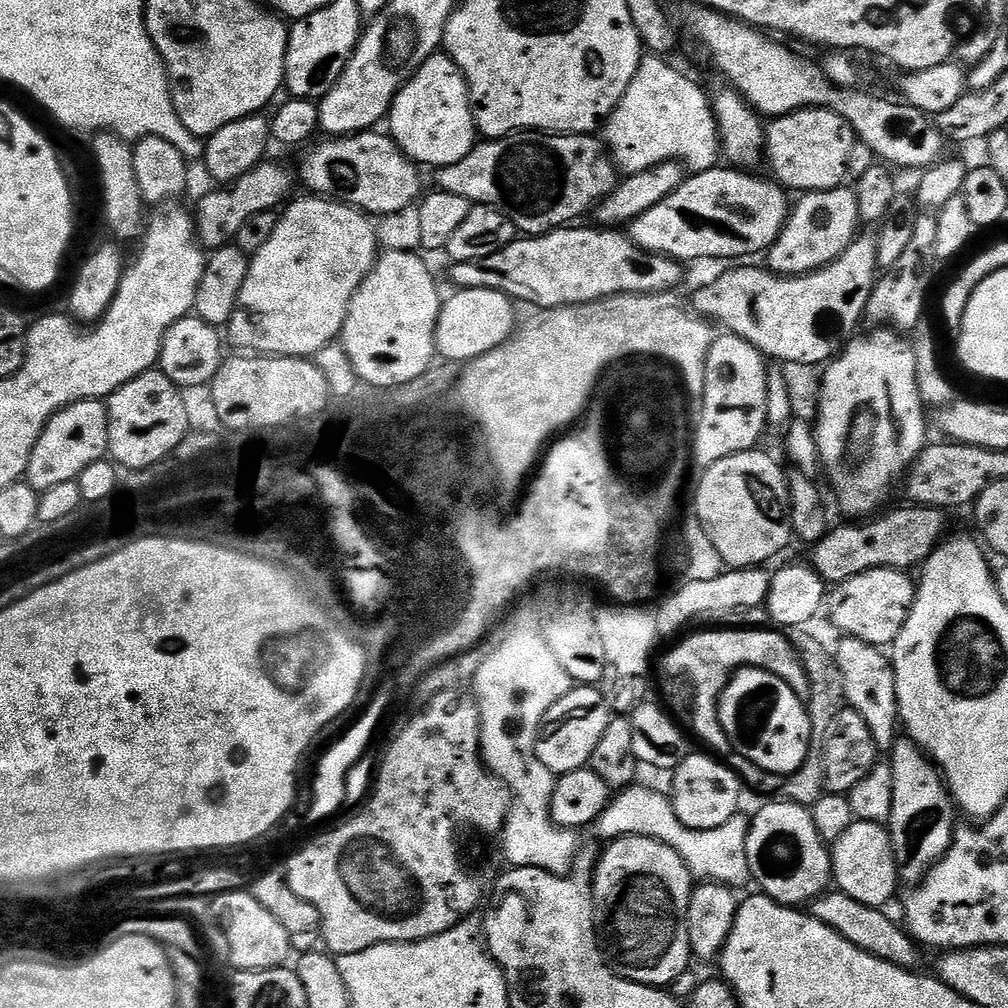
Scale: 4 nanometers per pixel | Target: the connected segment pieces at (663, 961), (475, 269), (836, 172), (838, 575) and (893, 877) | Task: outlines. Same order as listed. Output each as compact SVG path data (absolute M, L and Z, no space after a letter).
M622 837L620 839L613 839L608 845L610 846L605 852L601 851L599 853L596 861L596 870L592 878L592 903L596 910L596 926L598 935L602 941L603 951L606 953L607 963L611 965L618 975L624 977L625 980L633 980L635 984L650 984L652 987L659 989L663 989L665 986L671 986L680 975L689 971L690 964L688 964L688 960L691 961L693 959L690 938L686 930L686 914L688 913L692 889L694 887L692 874L687 868L686 862L679 857L675 850L661 841L656 841L654 838Z
M580 226L556 228L545 236L517 238L481 260L455 262L451 265L455 287L489 288L513 301L537 304L535 307L543 310L589 304L627 292L666 292L675 289L684 276L681 261L642 250L623 231L576 227Z
M803 108L785 116L777 116L767 125L764 134L766 164L768 160L772 167L771 175L785 189L793 193L796 191L796 194L825 192L841 187L848 174L850 146L857 143L856 133L846 118L830 108Z
M908 507L910 508L896 508L893 512L885 511L879 518L872 518L867 522L844 522L848 524L842 525L841 528L833 527L811 549L811 567L816 569L817 574L825 582L835 586L866 570L912 570L915 564L916 567L923 565L928 555L939 546L941 540L945 539L945 513L932 507Z
M857 820L850 826L850 830L846 830L846 834L842 834L842 838L838 838L836 844L831 845L830 851L832 854L832 880L839 891L850 894L850 898L854 898L854 902L862 902L871 908L883 909L888 906L884 904L891 902L892 895L895 894L896 888L898 889L900 874L892 849L892 837L888 835L885 825Z

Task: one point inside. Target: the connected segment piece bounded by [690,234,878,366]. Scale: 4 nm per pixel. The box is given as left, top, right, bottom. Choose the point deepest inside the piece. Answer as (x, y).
(808, 319)

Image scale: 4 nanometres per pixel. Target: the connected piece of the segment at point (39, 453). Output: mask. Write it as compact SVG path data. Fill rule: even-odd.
M79 400L56 412L42 430L26 473L26 483L42 493L71 480L79 481L82 470L108 456L108 406L104 400Z

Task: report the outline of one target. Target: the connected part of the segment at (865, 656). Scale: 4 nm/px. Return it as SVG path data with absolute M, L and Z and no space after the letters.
M844 636L841 644L834 648L836 665L842 670L842 686L844 687L844 699L847 707L862 714L866 726L870 726L870 735L874 737L877 749L881 753L888 754L892 751L892 745L898 739L898 721L900 707L896 701L896 679L892 669L892 661L884 656L879 647L867 644L853 636Z

